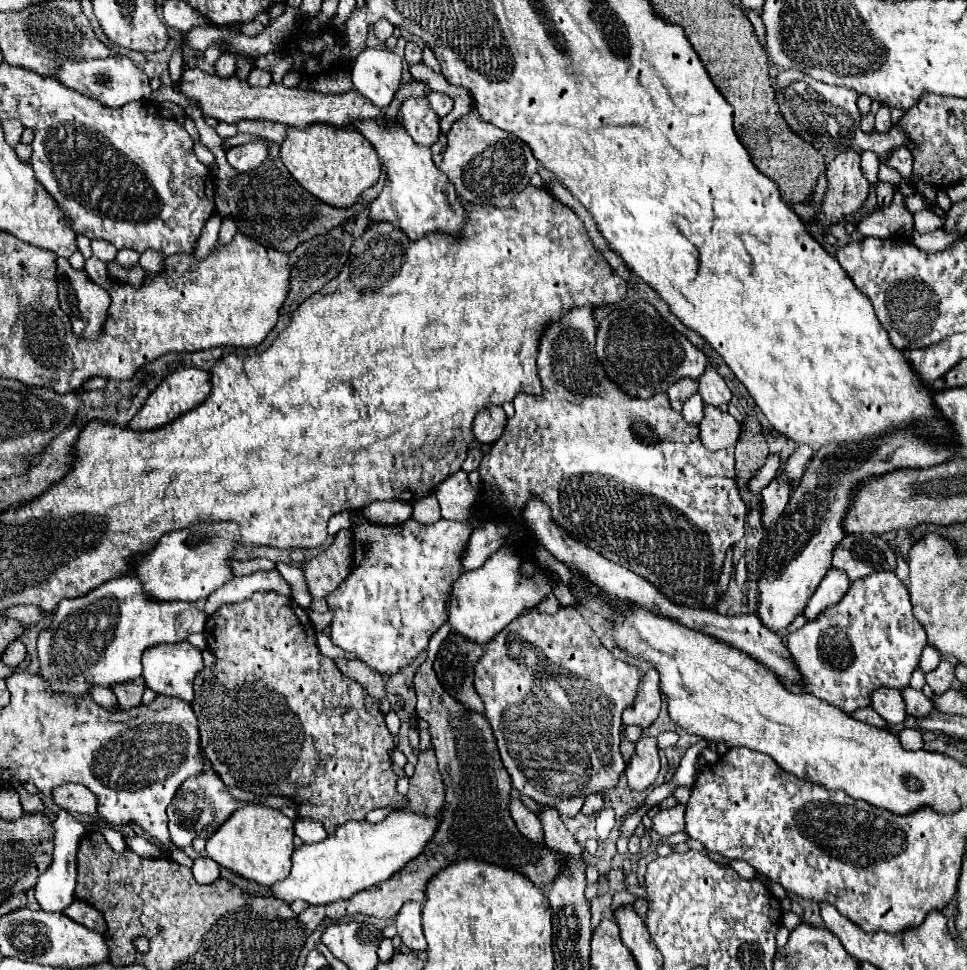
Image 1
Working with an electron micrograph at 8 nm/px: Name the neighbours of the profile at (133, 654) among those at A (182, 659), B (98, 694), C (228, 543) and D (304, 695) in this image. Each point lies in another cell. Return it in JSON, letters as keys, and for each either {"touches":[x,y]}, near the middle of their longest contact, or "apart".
{"A":{"touches":[153,646]},"B":{"touches":[98,684]},"C":{"touches":[154,597]},"D":{"touches":[205,623]}}

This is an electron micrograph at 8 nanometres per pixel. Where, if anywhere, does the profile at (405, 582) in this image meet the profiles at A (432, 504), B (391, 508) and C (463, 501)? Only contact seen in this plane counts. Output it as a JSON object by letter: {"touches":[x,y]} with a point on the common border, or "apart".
{"A":{"touches":[424,523]},"B":{"touches":[384,523]},"C":{"touches":[454,520]}}

